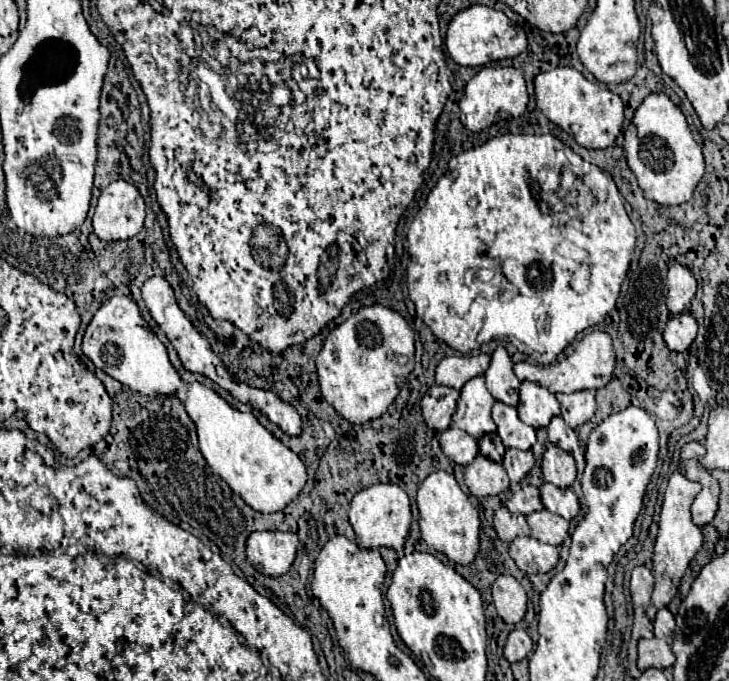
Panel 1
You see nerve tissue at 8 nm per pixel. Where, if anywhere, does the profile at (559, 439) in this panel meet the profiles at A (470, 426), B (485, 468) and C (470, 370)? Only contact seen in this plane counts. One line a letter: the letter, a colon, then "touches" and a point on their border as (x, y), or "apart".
A: apart
B: apart
C: apart

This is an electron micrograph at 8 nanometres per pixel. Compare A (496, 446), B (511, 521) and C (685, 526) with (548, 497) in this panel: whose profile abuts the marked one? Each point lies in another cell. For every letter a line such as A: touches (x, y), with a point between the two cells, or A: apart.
A: apart
B: apart
C: apart

